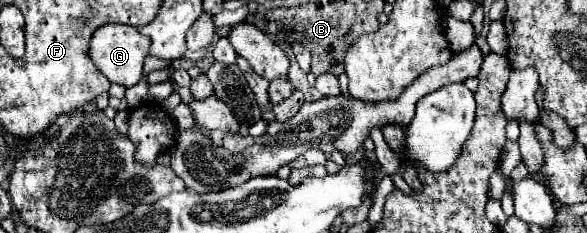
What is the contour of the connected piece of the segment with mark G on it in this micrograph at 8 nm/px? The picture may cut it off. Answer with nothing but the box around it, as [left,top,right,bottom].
[89,23,149,87]

